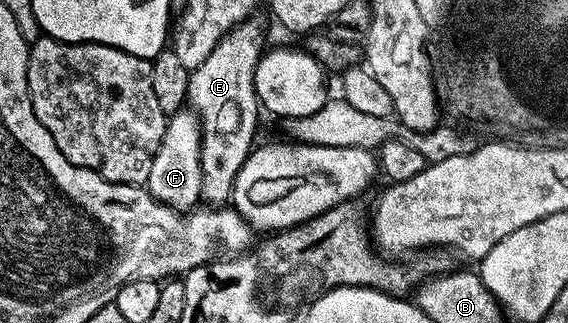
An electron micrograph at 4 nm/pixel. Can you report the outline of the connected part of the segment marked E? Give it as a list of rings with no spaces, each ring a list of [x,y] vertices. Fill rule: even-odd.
[[[248,17],[237,24],[221,41],[217,41],[217,49],[197,65],[197,69],[190,72],[186,102],[190,110],[199,117],[201,129],[201,193],[200,200],[207,205],[223,205],[231,198],[231,191],[235,187],[235,178],[245,165],[245,161],[256,146],[255,126],[259,123],[261,106],[254,89],[254,71],[261,55],[265,51],[263,42],[267,39],[267,27],[256,17]]]

